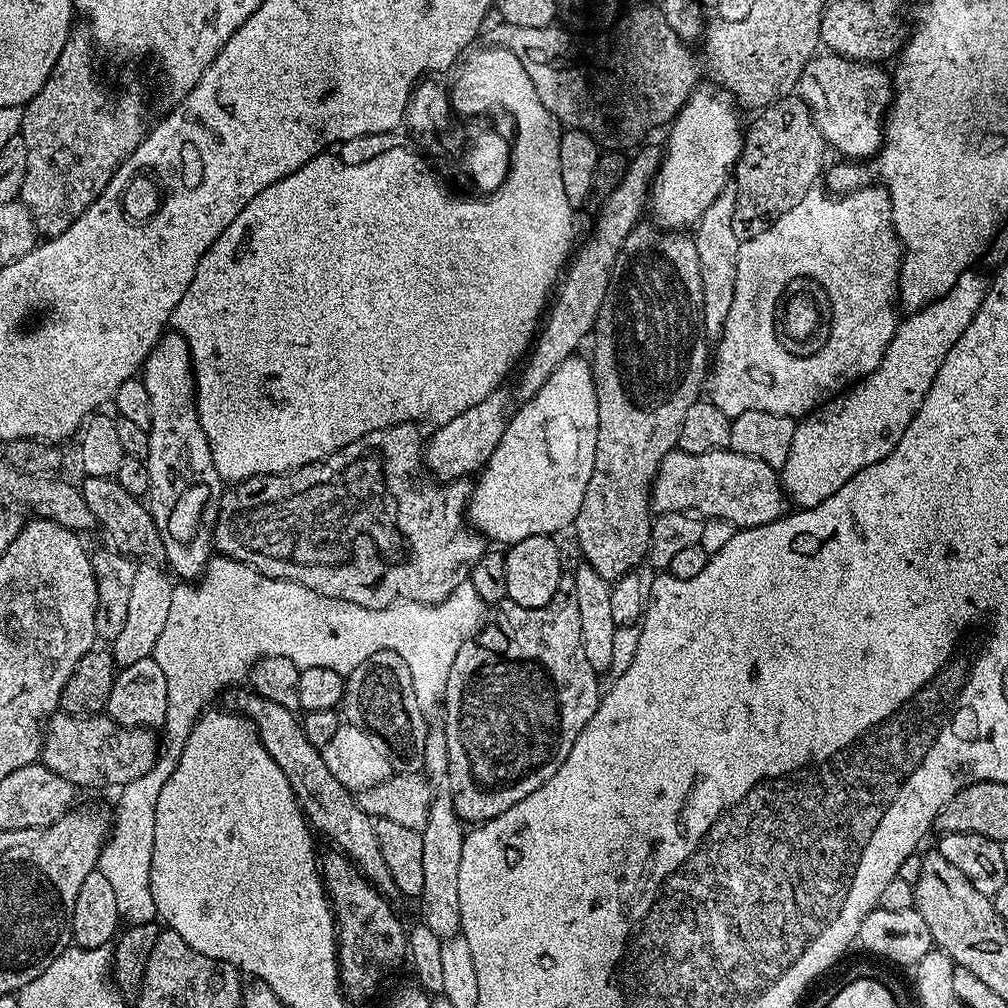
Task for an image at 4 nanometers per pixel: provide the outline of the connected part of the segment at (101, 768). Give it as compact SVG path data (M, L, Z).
M57 711L48 717L46 731L40 745L40 760L58 778L66 778L77 789L100 788L103 784L123 786L134 782L134 778L142 778L154 766L158 755L158 736L147 728L124 728L116 724L106 714L94 716L70 716L66 712Z

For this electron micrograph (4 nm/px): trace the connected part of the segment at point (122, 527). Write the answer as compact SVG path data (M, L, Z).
M87 476L82 480L80 489L94 514L97 523L104 528L112 542L111 547L124 556L131 556L140 562L160 562L164 560L164 547L161 534L148 512L147 505L124 490L115 477Z

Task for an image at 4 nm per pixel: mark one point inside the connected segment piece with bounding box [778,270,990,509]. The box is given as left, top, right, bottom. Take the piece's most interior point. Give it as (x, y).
(861, 425)

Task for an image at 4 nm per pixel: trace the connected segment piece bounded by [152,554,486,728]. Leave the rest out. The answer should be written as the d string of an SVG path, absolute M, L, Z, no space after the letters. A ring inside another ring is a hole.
M216 554L209 560L204 575L199 577L195 586L173 587L170 615L166 617L166 626L162 626L162 634L158 634L152 656L158 666L162 666L162 674L166 674L167 720L176 724L176 728L189 724L193 719L192 712L199 713L205 707L203 704L223 684L240 680L243 676L245 679L251 673L253 664L265 656L286 656L299 669L326 666L326 670L347 674L366 662L370 654L378 650L394 650L410 666L418 706L422 706L426 714L432 714L435 708L437 711L441 707L450 666L454 666L458 650L476 635L485 616L486 605L471 582L459 584L441 604L400 600L389 608L370 610L342 599L331 600L329 596L320 596L292 580L262 578L251 564Z

